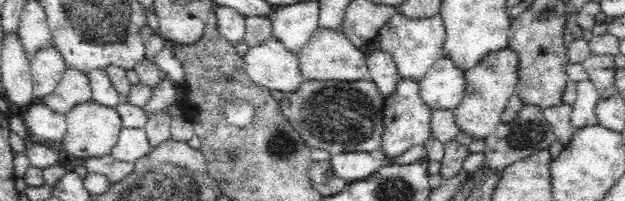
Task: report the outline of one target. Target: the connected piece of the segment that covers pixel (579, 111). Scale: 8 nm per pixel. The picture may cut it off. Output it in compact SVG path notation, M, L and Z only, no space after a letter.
M585 81L576 86L576 96L571 106L570 126L576 131L596 125L595 108L600 99L599 92L594 89L590 81Z

